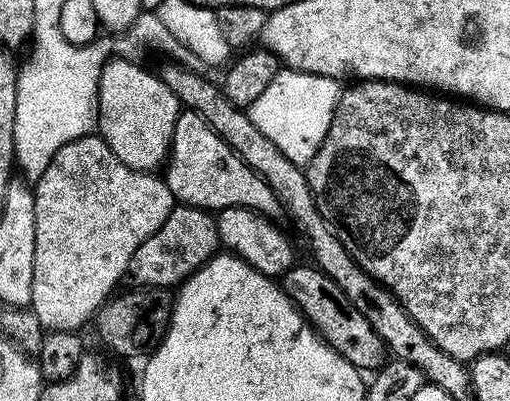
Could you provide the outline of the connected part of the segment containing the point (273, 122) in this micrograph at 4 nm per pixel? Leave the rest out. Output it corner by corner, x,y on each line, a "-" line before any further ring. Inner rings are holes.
282,70
247,109
249,117
267,138
271,138
271,142
275,142
275,146
279,146
279,150
283,150
283,154
287,154
287,158
291,158
291,162
308,166
333,124
333,111
337,109
339,95
337,84
331,76

